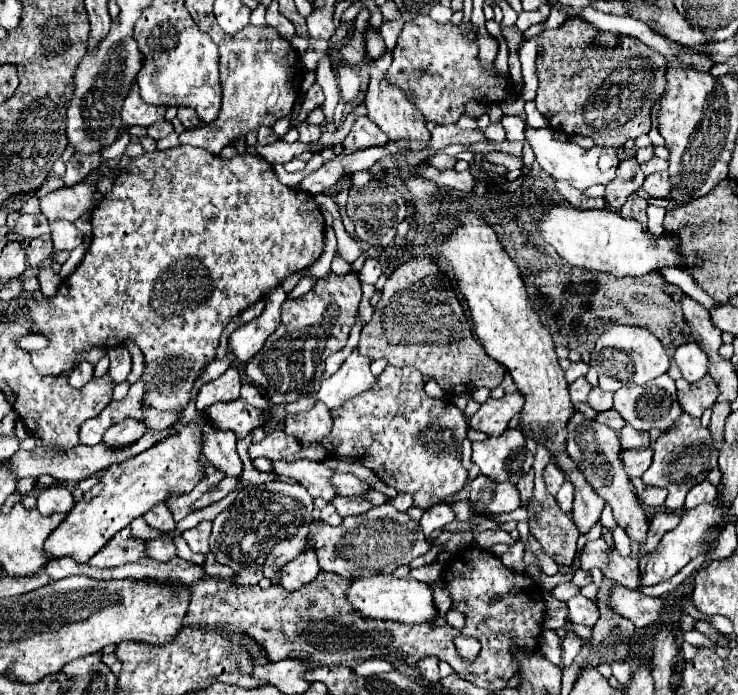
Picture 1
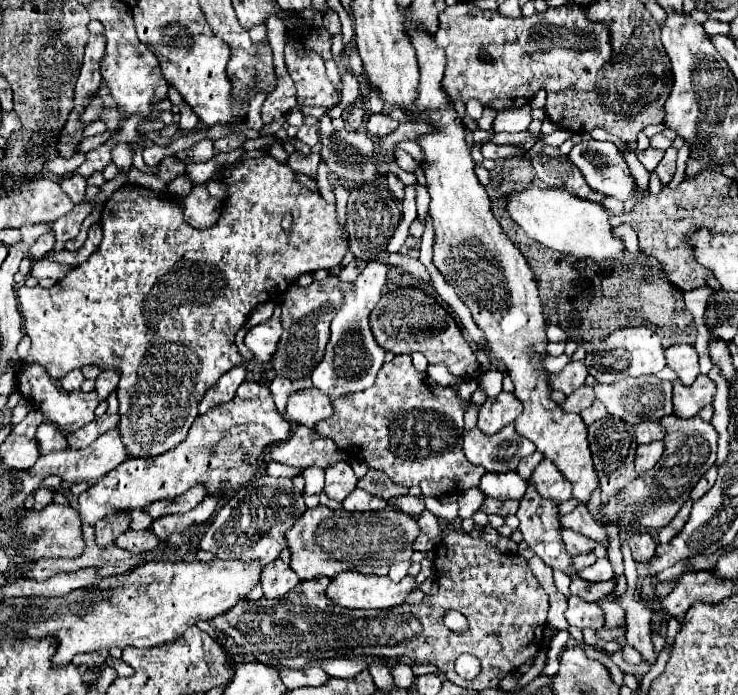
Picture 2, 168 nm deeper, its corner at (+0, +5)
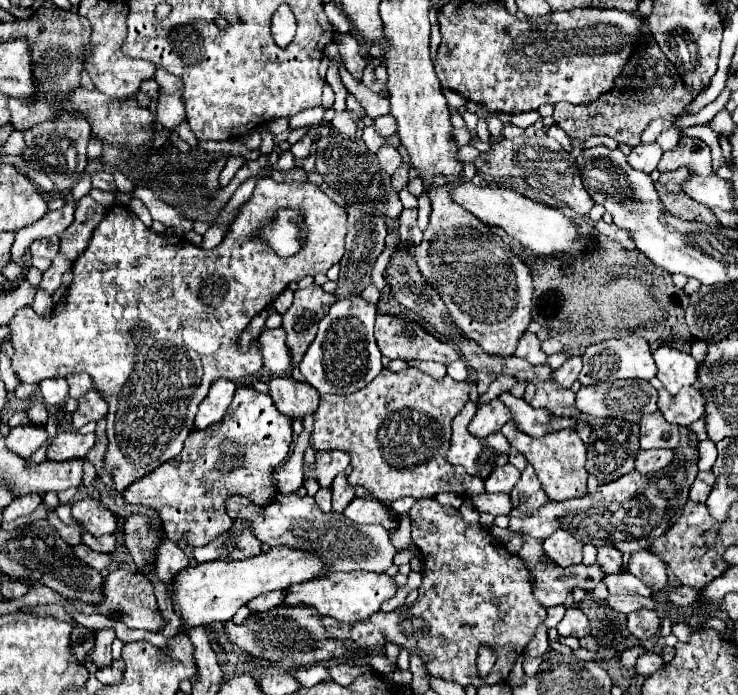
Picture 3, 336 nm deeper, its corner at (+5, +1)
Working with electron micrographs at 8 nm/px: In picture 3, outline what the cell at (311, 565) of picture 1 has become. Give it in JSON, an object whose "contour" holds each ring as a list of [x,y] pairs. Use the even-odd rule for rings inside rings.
{"contour":[[[267,592],[267,594],[261,594],[261,596],[253,598],[253,600],[249,600],[247,608],[251,610],[251,614],[255,614],[255,612],[267,612],[267,610],[271,610],[271,608],[275,608],[275,606],[281,604],[281,596],[283,594],[285,592]]]}

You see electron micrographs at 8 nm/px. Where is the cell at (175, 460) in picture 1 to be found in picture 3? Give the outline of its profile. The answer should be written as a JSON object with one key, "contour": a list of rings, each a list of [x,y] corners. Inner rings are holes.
{"contour":[[[241,386],[241,388],[237,388],[237,392],[233,396],[231,408],[223,416],[223,422],[219,422],[217,426],[205,428],[205,430],[193,430],[185,440],[185,448],[181,450],[181,456],[161,464],[161,468],[157,468],[157,472],[153,472],[153,476],[145,476],[145,480],[137,480],[137,484],[131,484],[125,490],[123,498],[127,502],[153,508],[159,514],[159,518],[165,522],[165,532],[167,532],[169,540],[179,542],[187,534],[189,546],[193,546],[193,548],[205,546],[213,538],[225,534],[231,526],[229,516],[225,512],[225,500],[229,496],[241,494],[245,498],[253,498],[253,502],[261,504],[261,506],[267,506],[269,502],[273,502],[273,498],[277,496],[277,488],[271,480],[271,474],[291,454],[291,436],[293,436],[291,422],[293,420],[289,416],[283,416],[281,412],[277,412],[269,394],[259,394],[253,388]],[[229,440],[235,442],[235,468],[225,470],[223,458],[229,456],[229,454],[225,454],[225,442],[229,442]]]}

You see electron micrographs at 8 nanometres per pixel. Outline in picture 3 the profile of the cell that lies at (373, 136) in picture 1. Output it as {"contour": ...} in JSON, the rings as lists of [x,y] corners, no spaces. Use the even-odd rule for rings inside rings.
{"contour":[[[387,114],[387,116],[381,116],[381,118],[375,120],[375,128],[377,128],[377,132],[379,132],[383,138],[387,138],[387,136],[391,136],[391,134],[397,132],[397,122],[393,120],[391,114]]]}

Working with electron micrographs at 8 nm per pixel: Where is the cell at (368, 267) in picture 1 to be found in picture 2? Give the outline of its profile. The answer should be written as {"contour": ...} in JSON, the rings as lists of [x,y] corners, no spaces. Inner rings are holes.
{"contour":[[[368,262],[364,272],[356,278],[354,290],[346,294],[342,308],[336,312],[332,320],[332,336],[326,346],[326,356],[312,372],[312,382],[318,390],[322,390],[330,400],[336,400],[350,392],[366,390],[374,384],[376,374],[384,362],[384,350],[374,342],[374,336],[368,326],[368,316],[376,302],[382,296],[382,288],[386,284],[386,264]]]}

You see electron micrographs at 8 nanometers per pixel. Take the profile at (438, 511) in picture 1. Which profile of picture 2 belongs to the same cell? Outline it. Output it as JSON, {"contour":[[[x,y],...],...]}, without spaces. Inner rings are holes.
{"contour":[[[470,488],[466,492],[460,494],[460,518],[472,518],[474,512],[478,512],[478,508],[482,506],[482,492],[478,492],[478,488]]]}

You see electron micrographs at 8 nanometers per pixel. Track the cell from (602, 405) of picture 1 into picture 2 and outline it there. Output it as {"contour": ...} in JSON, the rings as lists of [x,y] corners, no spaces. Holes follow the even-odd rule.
{"contour":[[[584,384],[578,392],[574,392],[574,394],[570,394],[566,400],[564,400],[564,404],[562,404],[562,408],[568,412],[576,412],[576,414],[580,414],[582,410],[586,410],[586,408],[590,408],[592,404],[594,404],[594,400],[596,400],[596,394],[594,394],[594,386],[588,386],[588,384]]]}

